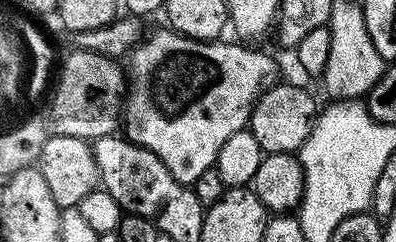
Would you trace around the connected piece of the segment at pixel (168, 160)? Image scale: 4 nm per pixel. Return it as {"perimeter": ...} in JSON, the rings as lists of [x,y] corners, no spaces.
{"perimeter":[[[169,27],[158,29],[150,41],[143,39],[130,50],[124,72],[128,88],[124,94],[125,136],[144,146],[172,171],[182,185],[193,186],[206,169],[215,168],[220,147],[236,131],[247,128],[254,105],[273,85],[279,84],[277,65],[269,52],[245,49],[242,45],[225,45],[225,40],[197,41],[184,37]]]}

